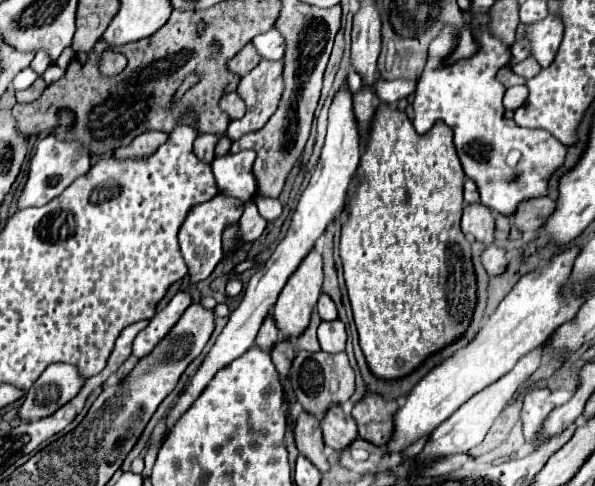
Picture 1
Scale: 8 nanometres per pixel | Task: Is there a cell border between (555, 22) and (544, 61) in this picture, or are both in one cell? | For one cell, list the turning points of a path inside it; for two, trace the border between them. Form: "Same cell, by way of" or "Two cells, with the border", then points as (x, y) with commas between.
Same cell, by way of (545, 28), (539, 39)

